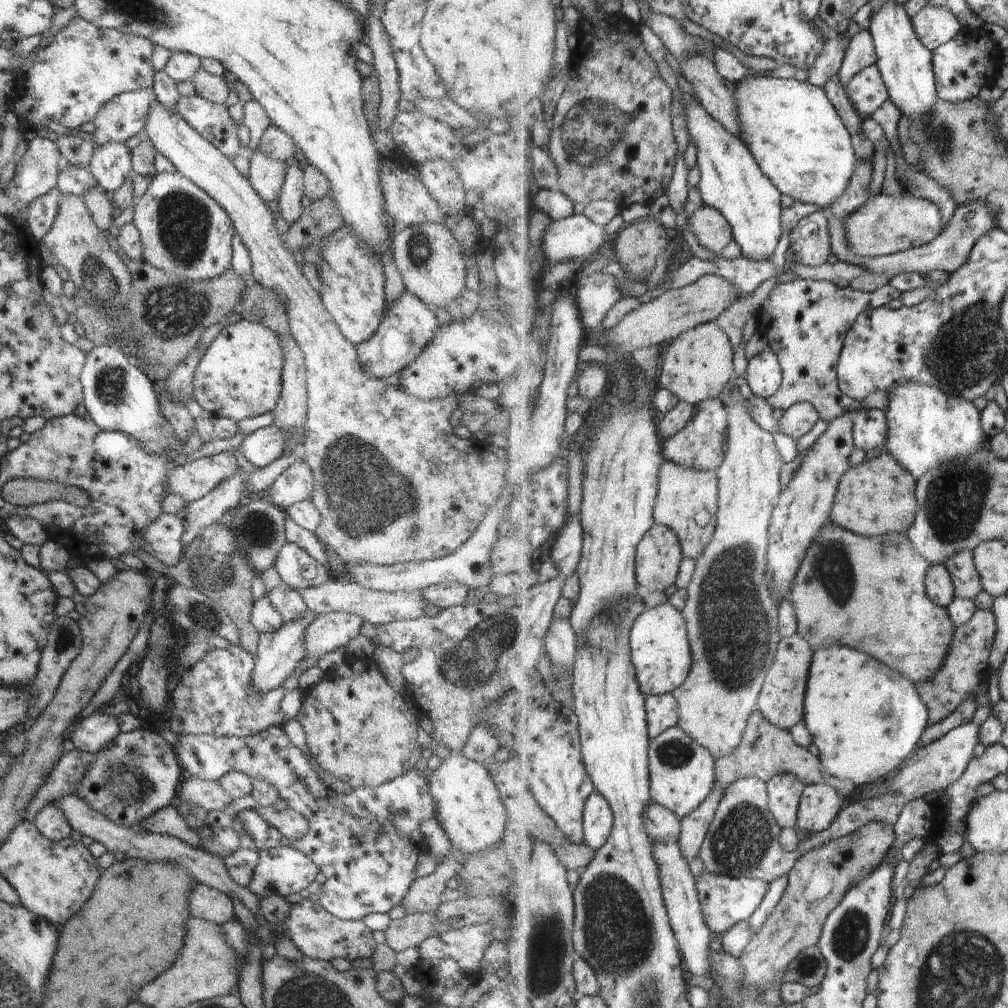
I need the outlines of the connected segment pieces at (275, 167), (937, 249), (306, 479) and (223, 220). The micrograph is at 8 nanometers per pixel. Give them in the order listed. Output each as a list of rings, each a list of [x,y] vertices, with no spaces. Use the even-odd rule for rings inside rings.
[[[258,147],[255,149],[256,152],[249,160],[250,173],[247,179],[264,202],[276,200],[285,181],[286,163],[273,159]]]
[[[968,203],[959,205],[954,218],[948,224],[938,238],[931,243],[907,249],[892,255],[884,255],[881,257],[859,257],[852,252],[851,245],[847,239],[847,228],[845,222],[836,215],[829,216],[829,228],[831,230],[833,240],[833,254],[840,261],[845,261],[854,265],[863,265],[870,272],[878,274],[888,274],[891,278],[901,275],[902,273],[920,273],[930,274],[934,270],[942,270],[953,274],[958,272],[970,259],[971,252],[975,250],[976,243],[984,235],[991,232],[997,226],[995,211],[985,203]]]
[[[305,461],[290,465],[264,493],[275,507],[285,511],[297,502],[310,499],[315,489],[311,468]]]
[[[177,170],[156,172],[143,196],[135,200],[133,223],[140,233],[143,258],[148,264],[174,273],[181,279],[199,281],[220,276],[232,266],[231,240],[235,235],[233,222],[228,213],[203,188],[194,184]]]

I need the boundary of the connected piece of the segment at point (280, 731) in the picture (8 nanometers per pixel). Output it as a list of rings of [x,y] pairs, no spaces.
[[[271,726],[265,728],[263,731],[250,735],[249,737],[219,737],[216,735],[209,735],[204,733],[201,735],[177,735],[177,737],[179,740],[178,746],[174,747],[173,751],[177,756],[181,768],[184,768],[184,771],[186,772],[188,771],[190,776],[211,781],[218,781],[227,772],[238,771],[248,775],[251,779],[254,777],[262,777],[263,779],[266,779],[271,785],[275,786],[279,796],[286,800],[290,808],[293,808],[296,812],[299,812],[302,814],[302,816],[305,816],[308,819],[309,831],[299,839],[290,840],[289,838],[286,838],[274,825],[266,822],[266,820],[259,820],[256,818],[254,810],[245,810],[243,815],[241,815],[241,817],[244,819],[243,828],[254,839],[258,851],[264,849],[275,849],[278,847],[292,847],[302,851],[306,856],[308,856],[308,858],[312,859],[312,862],[314,862],[314,864],[316,864],[316,866],[319,868],[319,872],[323,872],[324,876],[326,876],[326,881],[321,884],[321,891],[318,893],[319,903],[322,905],[324,910],[327,910],[330,914],[333,914],[339,919],[356,920],[363,919],[365,916],[368,916],[372,913],[388,913],[392,907],[400,905],[401,900],[404,900],[410,885],[417,879],[416,874],[414,873],[414,867],[416,866],[418,856],[420,856],[421,853],[427,852],[425,840],[423,839],[423,834],[420,830],[420,823],[422,821],[427,821],[429,818],[435,816],[434,801],[429,791],[427,772],[418,770],[417,768],[410,769],[406,774],[396,777],[394,780],[384,783],[383,785],[377,787],[358,787],[357,789],[352,789],[352,792],[348,794],[343,794],[333,791],[330,789],[330,787],[327,787],[322,782],[321,778],[318,777],[318,773],[306,760],[305,755],[300,751],[300,749],[298,749],[298,747],[294,745],[294,743],[290,741],[282,726]]]

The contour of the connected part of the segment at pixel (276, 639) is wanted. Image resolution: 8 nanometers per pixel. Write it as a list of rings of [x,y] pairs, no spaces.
[[[314,611],[305,612],[300,618],[292,622],[282,623],[280,628],[259,634],[259,645],[252,682],[257,695],[273,694],[281,690],[283,682],[296,670],[298,663],[304,660],[305,641],[307,640],[307,626],[317,617]]]

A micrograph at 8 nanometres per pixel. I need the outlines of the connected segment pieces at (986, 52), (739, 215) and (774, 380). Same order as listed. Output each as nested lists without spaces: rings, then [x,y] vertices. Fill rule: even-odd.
[[[964,29],[954,40],[943,44],[933,53],[939,98],[951,103],[975,99],[984,86],[994,86],[1003,66],[1001,46],[992,34],[983,29]]]
[[[682,88],[679,90],[684,94],[687,130],[691,142],[697,146],[698,167],[702,176],[698,187],[702,191],[705,204],[719,208],[730,221],[744,256],[755,261],[769,260],[784,234],[783,192],[768,178],[742,138],[716,120],[692,93],[686,93]]]
[[[768,346],[756,355],[749,361],[746,378],[755,395],[767,399],[774,396],[782,388],[785,379],[778,354]]]

